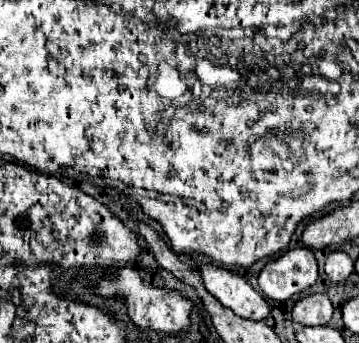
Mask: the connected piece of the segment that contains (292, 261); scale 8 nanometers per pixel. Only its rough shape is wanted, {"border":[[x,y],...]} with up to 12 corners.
{"border":[[289,250],[259,274],[261,292],[285,302],[311,288],[317,260]]}

